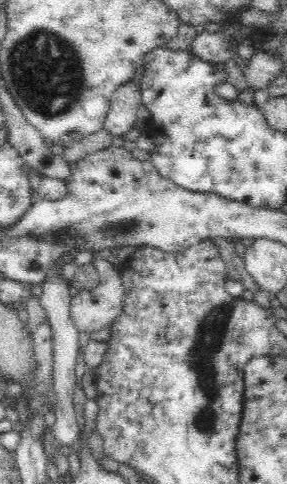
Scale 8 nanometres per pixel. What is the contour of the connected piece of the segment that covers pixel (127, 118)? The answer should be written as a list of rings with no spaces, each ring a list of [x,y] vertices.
[[[132,80],[118,86],[110,100],[110,109],[104,122],[104,128],[113,136],[122,138],[135,127],[137,108],[141,105],[140,85]]]

